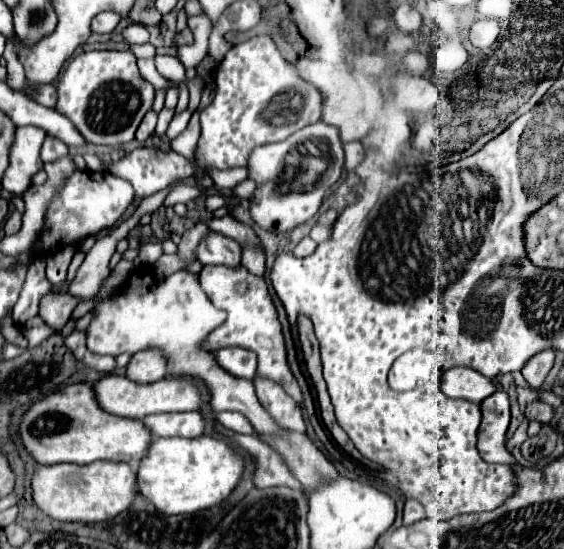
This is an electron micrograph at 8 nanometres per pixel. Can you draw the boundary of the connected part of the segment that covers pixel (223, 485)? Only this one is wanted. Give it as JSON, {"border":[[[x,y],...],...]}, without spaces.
{"border":[[[155,438],[139,466],[141,496],[149,498],[165,514],[193,514],[219,506],[241,484],[245,472],[243,454],[219,438]]]}

